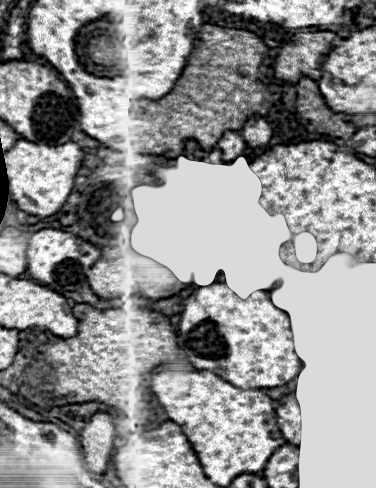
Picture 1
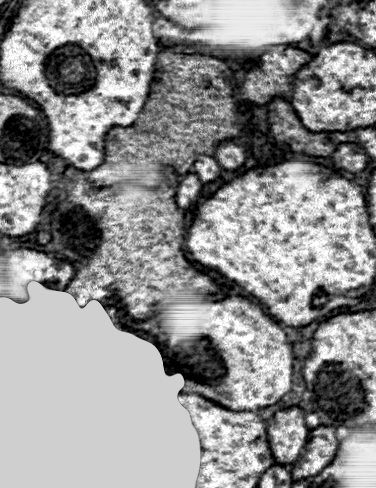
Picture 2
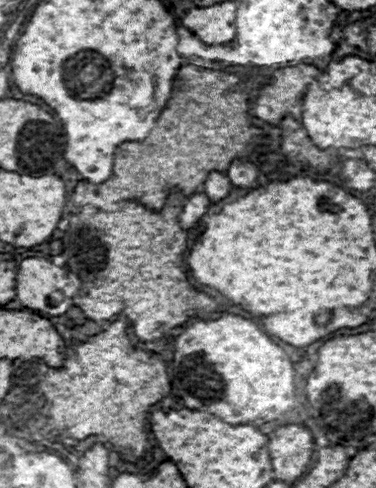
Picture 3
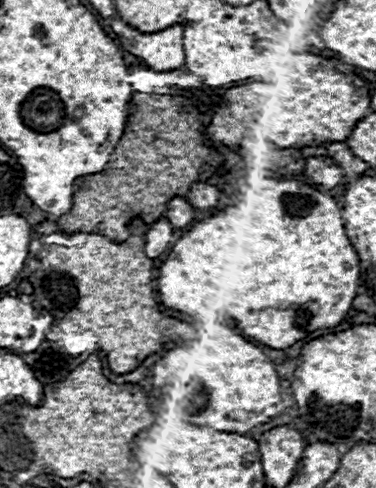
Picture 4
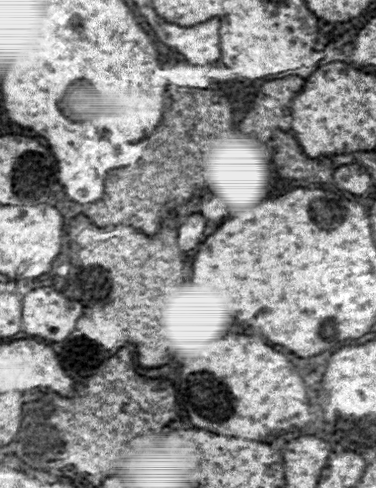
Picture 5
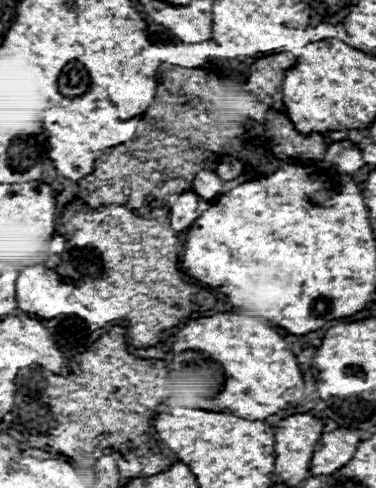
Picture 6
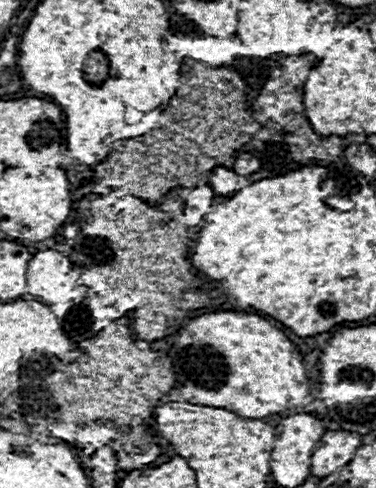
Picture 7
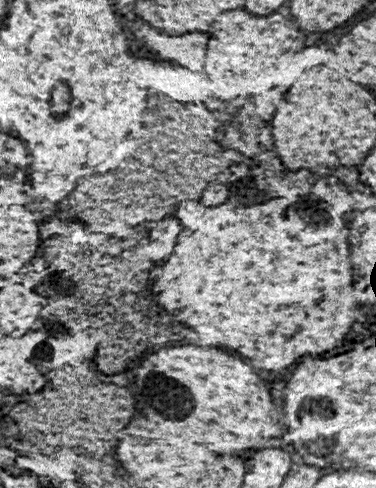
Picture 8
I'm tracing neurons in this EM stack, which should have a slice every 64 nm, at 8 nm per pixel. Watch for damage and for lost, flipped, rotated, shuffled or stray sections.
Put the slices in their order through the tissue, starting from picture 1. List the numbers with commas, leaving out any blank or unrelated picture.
1, 2, 3, 4, 5, 6, 7, 8

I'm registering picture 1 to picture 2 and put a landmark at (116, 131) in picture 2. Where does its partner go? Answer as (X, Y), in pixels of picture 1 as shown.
(143, 106)

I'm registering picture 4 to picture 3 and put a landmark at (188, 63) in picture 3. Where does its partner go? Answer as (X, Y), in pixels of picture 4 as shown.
(139, 87)

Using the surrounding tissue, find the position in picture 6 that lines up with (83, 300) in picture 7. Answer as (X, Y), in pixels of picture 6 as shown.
(75, 315)

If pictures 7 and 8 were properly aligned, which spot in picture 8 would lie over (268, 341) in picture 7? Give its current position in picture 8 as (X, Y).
(234, 373)

